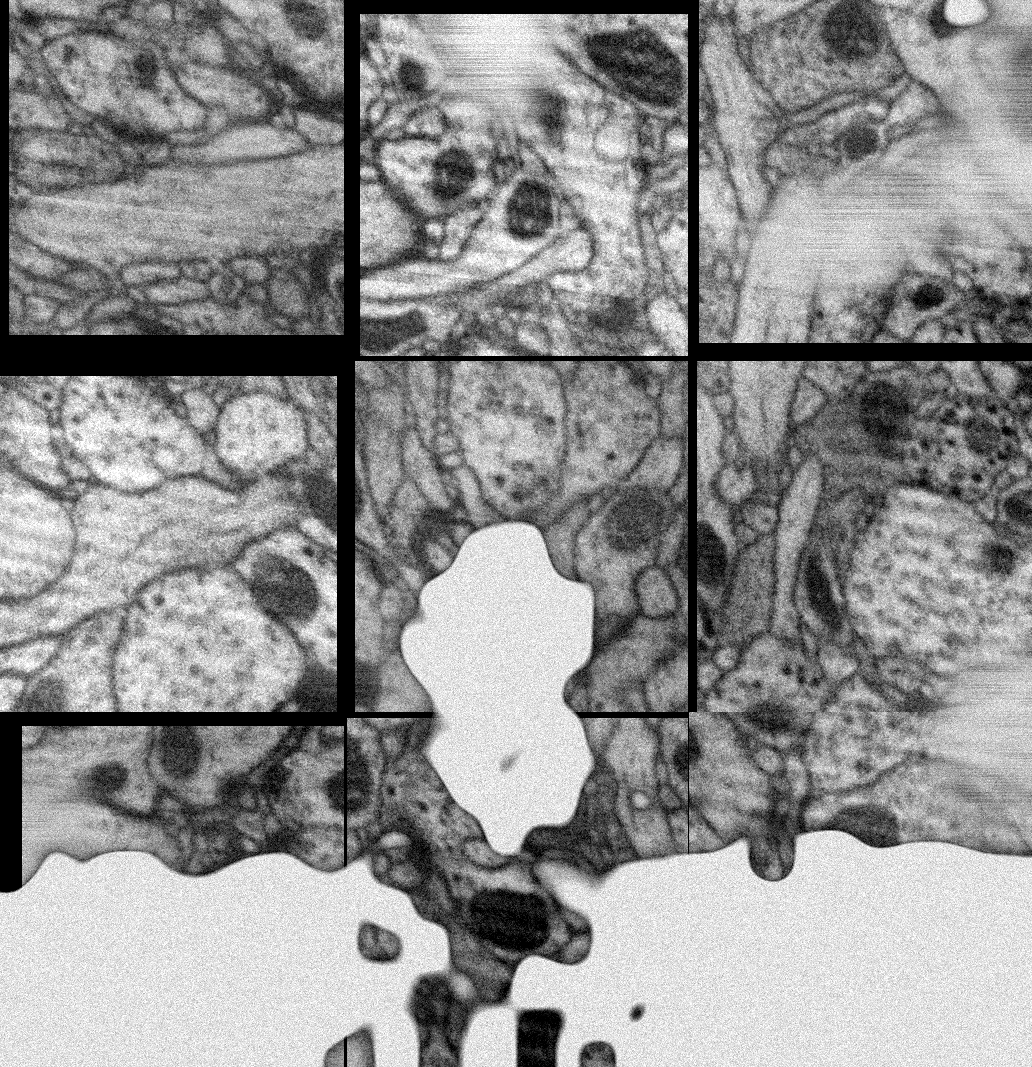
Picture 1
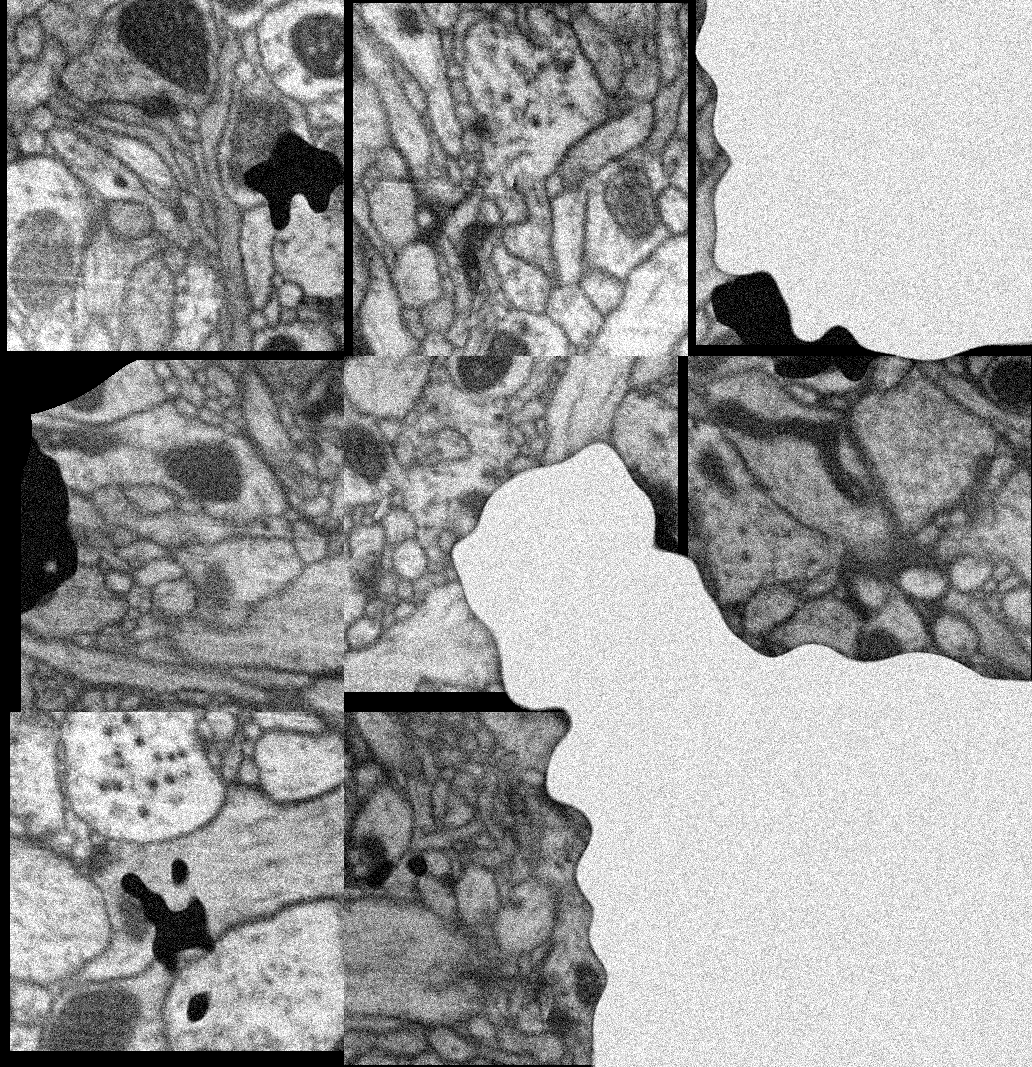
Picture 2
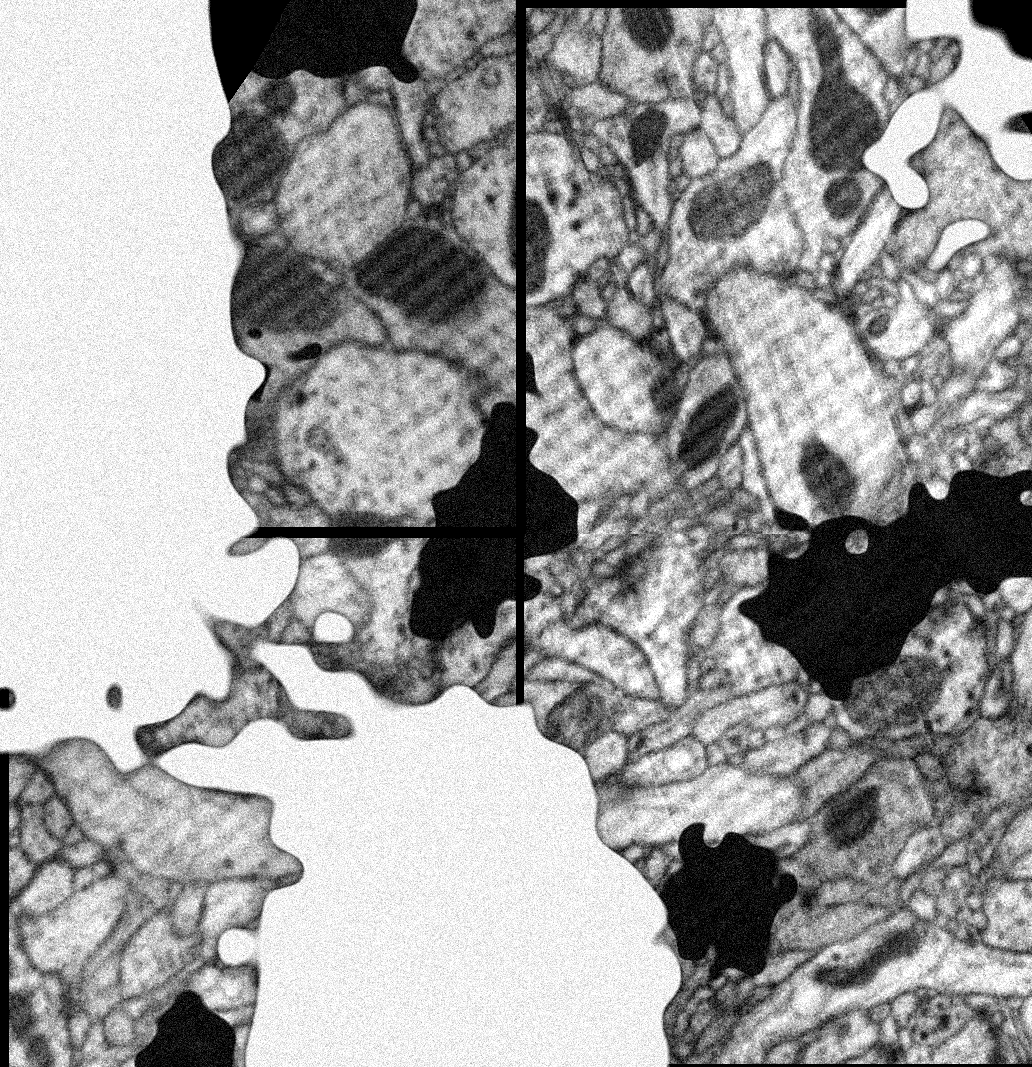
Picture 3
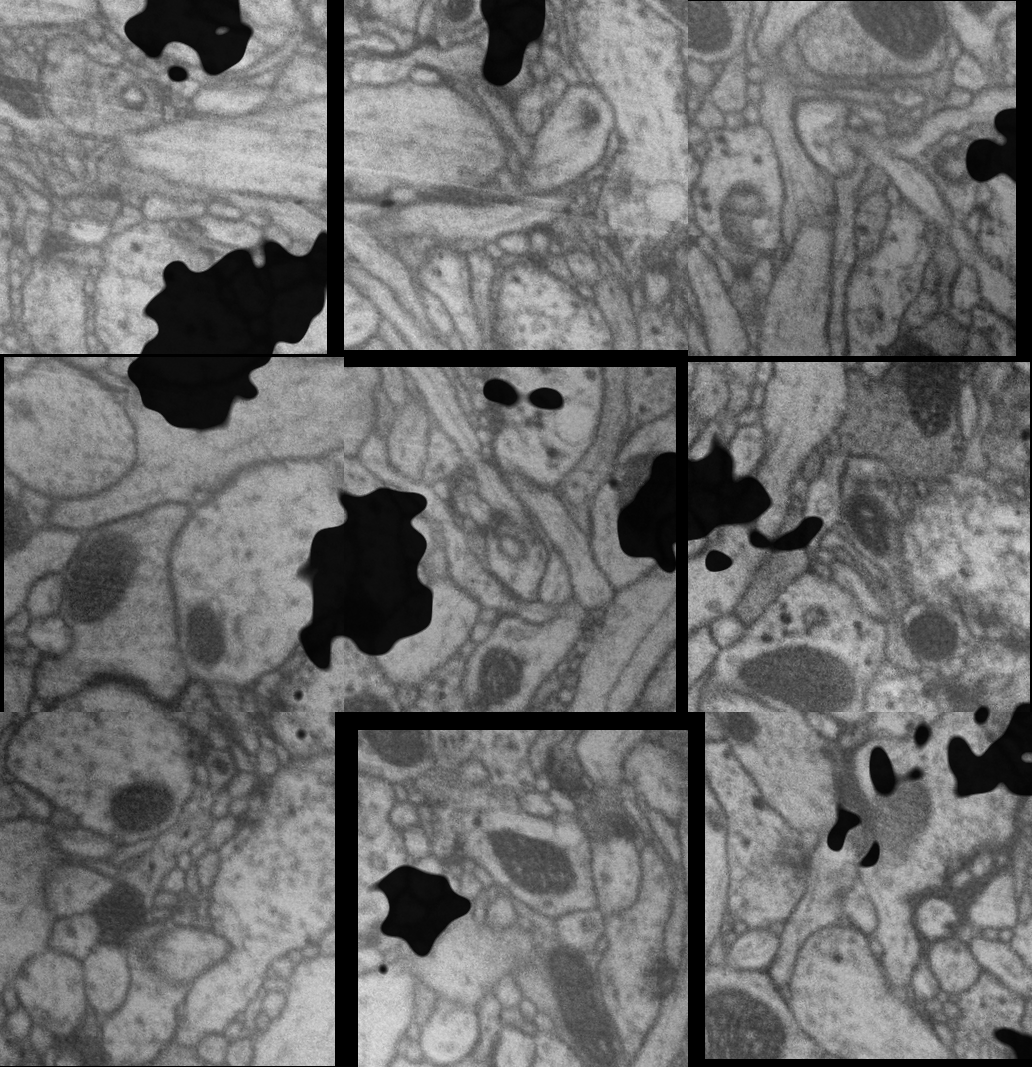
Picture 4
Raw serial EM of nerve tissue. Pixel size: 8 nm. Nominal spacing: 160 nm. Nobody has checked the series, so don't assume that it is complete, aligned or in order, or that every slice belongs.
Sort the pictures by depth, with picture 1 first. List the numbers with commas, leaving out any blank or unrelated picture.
1, 4, 2, 3

